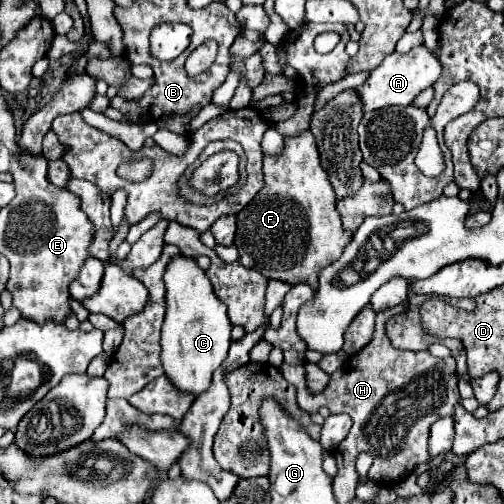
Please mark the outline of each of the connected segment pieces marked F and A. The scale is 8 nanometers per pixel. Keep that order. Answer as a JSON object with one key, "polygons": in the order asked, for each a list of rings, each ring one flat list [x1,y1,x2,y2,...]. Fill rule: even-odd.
{"polygons":[[[309,131,299,133,299,137,283,137,281,155,263,155,263,175,265,185,255,195,255,201,237,213,235,247,239,251,239,263,263,273,267,279,285,279,289,285,309,283,313,289,317,289,319,271,341,257,353,233,341,227,341,217,335,209,335,191,331,189,327,171,321,167,315,137]],[[419,45,419,47,413,47,409,53,393,51,391,55,387,55,385,61,375,71,369,73,369,79,363,85,355,87,355,91,361,97,365,113,391,107,391,105,407,107,423,89,431,87,439,79,439,75,441,75,441,63,425,45]]]}

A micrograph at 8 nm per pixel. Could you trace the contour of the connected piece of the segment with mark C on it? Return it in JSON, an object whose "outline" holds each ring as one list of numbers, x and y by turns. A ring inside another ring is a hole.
{"outline":[[177,255,165,271,167,313,161,331,161,363,165,377,181,391,193,397,205,393,215,369,225,361,231,345,231,323,227,307,213,293,205,271,191,257]]}

